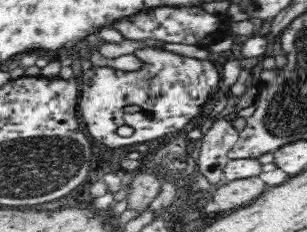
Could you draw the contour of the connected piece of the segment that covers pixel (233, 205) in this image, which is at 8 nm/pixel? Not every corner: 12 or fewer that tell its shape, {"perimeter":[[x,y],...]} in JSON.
{"perimeter":[[258,177],[233,179],[209,193],[219,211],[242,208],[266,185]]}

